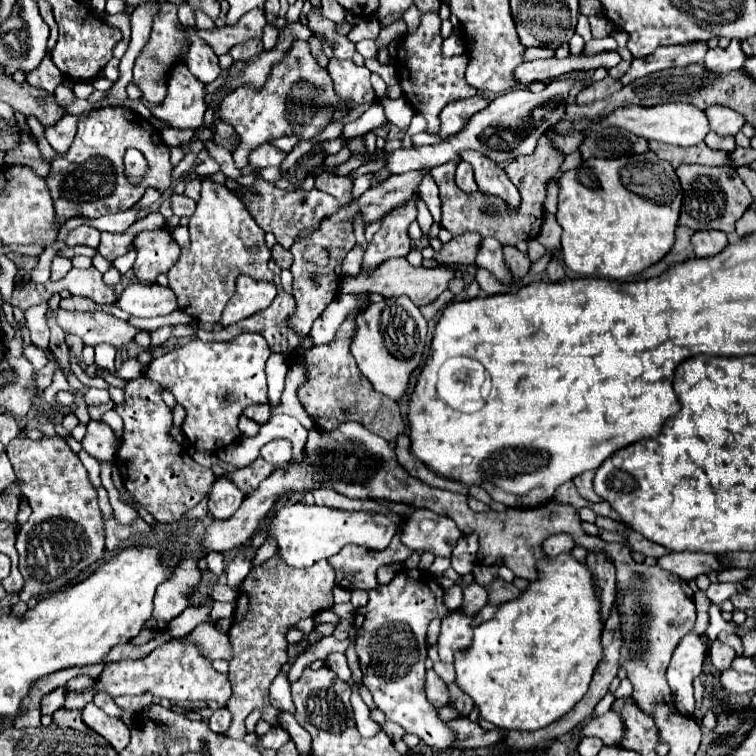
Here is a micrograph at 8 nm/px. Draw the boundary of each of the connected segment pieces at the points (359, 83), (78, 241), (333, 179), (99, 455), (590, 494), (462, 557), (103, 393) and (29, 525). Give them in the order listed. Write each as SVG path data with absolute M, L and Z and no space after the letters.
M329 61L329 75L333 79L335 95L339 103L333 105L333 121L341 121L355 107L371 103L375 99L375 91L371 87L371 71L367 67L357 67L353 61Z
M79 225L79 227L69 231L69 235L65 239L65 245L67 247L87 245L87 247L97 249L97 245L99 245L99 231L95 227L89 227L89 225Z
M319 173L319 175L315 175L315 187L319 191L333 195L339 201L339 205L347 205L353 199L351 197L351 189L353 189L353 177L351 175Z
M89 421L87 423L87 435L83 439L83 449L95 457L97 461L113 461L115 457L115 433L109 425L101 421Z
M587 471L583 475L577 475L573 479L573 483L579 489L579 493L581 493L583 499L587 499L589 503L601 503L603 499L593 491L593 477L595 477L595 471Z
M463 535L453 553L451 553L451 567L461 575L469 575L475 567L475 555L477 555L477 535Z
M89 387L89 391L85 393L85 401L87 405L103 405L103 403L109 403L109 393L107 389L95 389L95 387Z
M16 437L6 447L6 453L17 476L21 493L27 497L33 513L17 533L17 553L19 553L19 571L25 575L25 587L19 593L21 601L29 601L35 595L49 595L67 587L87 565L103 559L105 553L105 533L103 533L103 515L97 501L97 491L87 477L87 471L79 457L71 451L65 439L61 437L41 437L33 441L29 437Z

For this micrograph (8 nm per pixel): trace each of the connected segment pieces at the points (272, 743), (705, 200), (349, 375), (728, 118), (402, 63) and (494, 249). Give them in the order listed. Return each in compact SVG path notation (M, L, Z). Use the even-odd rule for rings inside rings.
M273 725L271 731L261 737L261 743L263 743L265 747L269 747L269 749L279 749L279 747L283 747L289 739L291 739L291 735L289 735L289 731L287 731L285 727Z
M681 165L675 169L679 183L683 187L683 203L679 225L685 225L693 231L719 229L725 233L735 231L737 219L749 209L753 197L745 183L739 179L737 171L731 167L705 167L705 165Z
M365 305L347 315L345 323L341 323L331 343L311 347L305 351L309 381L305 383L305 387L301 387L299 399L301 403L305 403L305 409L313 417L317 431L331 433L343 421L359 421L365 429L377 433L379 437L391 443L397 441L401 433L405 433L405 421L401 417L399 405L393 403L391 399L385 399L381 393L373 391L373 385L369 383L369 379L365 379L365 375L361 375L349 349L351 339L355 335L355 319L361 309L365 309Z
M711 105L705 109L705 113L709 115L711 129L719 135L735 135L745 125L745 119L739 113L723 105Z
M425 13L421 15L421 23L415 33L405 33L397 47L397 59L395 67L399 73L399 83L403 87L405 99L413 105L417 113L421 113L427 119L427 133L439 133L439 115L447 103L473 97L475 89L467 85L465 81L465 67L467 67L467 55L457 57L443 57L441 55L441 19L437 13Z
M485 237L481 239L481 245L479 245L479 251L477 251L477 257L475 257L475 263L477 267L485 267L487 271L491 271L497 279L501 279L503 283L511 283L515 289L519 287L519 283L515 283L505 267L505 261L503 261L503 251L501 251L501 243L493 237Z

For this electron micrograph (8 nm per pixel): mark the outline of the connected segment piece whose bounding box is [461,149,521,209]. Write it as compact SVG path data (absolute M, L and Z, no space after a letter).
M471 149L461 151L461 159L471 163L473 171L475 171L475 181L477 181L481 193L503 199L505 205L511 209L519 207L519 203L521 203L519 191L497 163L493 163L489 157L481 155L479 151L471 151Z

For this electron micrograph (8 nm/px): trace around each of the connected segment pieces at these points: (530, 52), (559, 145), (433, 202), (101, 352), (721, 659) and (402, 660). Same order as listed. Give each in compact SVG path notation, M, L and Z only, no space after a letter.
M529 47L525 49L523 55L525 61L532 61L535 59L545 59L555 55L555 51L547 47Z
M549 131L545 137L551 141L551 145L553 145L559 153L569 155L569 153L573 153L573 151L579 149L581 139L583 139L585 135L583 135L581 131L573 131L573 133L567 133L567 135L561 135L561 133L557 135L555 131Z
M425 175L421 185L419 185L419 197L425 201L427 209L431 211L433 215L433 221L441 221L441 201L439 201L439 191L437 191L437 185L433 183L433 177L431 175Z
M109 343L95 345L95 363L97 363L97 367L109 369L110 373L116 375L116 369L113 367L113 363L115 363L115 353L117 353L117 349L111 347Z
M713 641L709 647L709 659L717 671L727 671L735 659L735 651L729 645Z
M419 569L399 571L391 583L369 591L369 603L355 613L355 651L359 655L363 683L371 691L377 707L389 721L399 723L407 733L415 733L427 745L447 751L455 747L455 731L439 717L439 711L425 695L425 633L433 619L443 619L451 611L443 603L443 587L437 579Z

